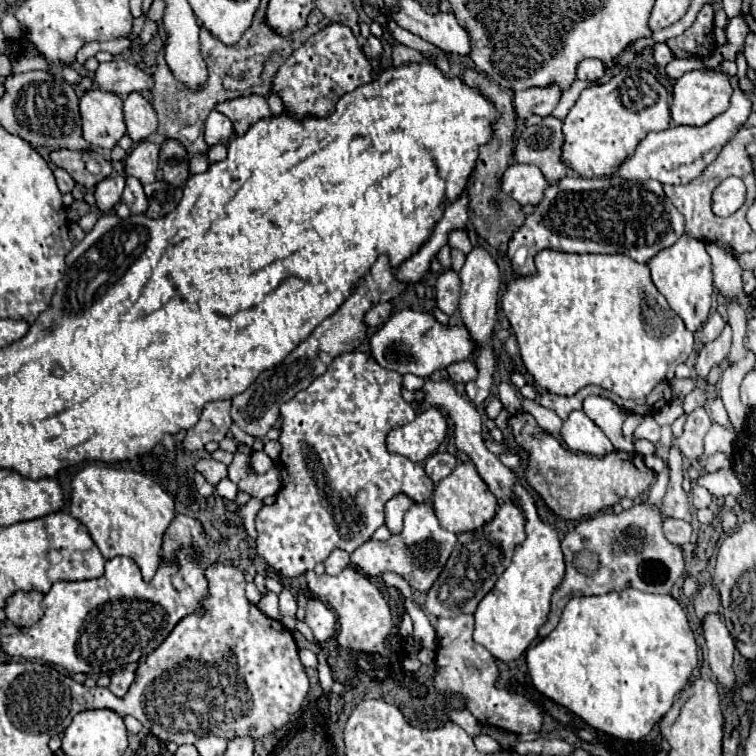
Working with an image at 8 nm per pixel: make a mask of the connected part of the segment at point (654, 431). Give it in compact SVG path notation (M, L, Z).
M647 415L643 423L635 429L635 439L647 439L651 443L659 443L659 433L661 433L661 427L653 421L651 415Z

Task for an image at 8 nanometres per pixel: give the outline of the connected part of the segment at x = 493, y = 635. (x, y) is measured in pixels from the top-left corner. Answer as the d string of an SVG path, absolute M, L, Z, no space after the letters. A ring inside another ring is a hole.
M515 485L513 493L525 513L525 541L517 545L511 565L501 573L495 587L481 599L475 611L475 643L483 645L499 661L515 661L535 641L539 627L547 621L549 601L565 575L563 553L557 531L537 517L535 501L523 485Z

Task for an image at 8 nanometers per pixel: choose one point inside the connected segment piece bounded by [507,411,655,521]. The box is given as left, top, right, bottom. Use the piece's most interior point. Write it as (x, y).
(574, 485)

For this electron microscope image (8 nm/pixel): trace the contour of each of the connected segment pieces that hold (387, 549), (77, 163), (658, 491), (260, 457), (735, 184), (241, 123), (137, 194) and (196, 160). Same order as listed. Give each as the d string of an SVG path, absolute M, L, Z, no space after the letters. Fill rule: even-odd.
M415 503L405 513L405 525L403 525L403 531L399 535L393 535L389 541L373 541L373 539L365 541L361 547L357 547L351 553L351 565L361 569L369 577L377 577L383 571L395 571L413 589L425 593L425 591L429 591L429 587L435 583L437 575L445 567L445 563L453 551L455 541L457 541L457 535L445 531L439 525L439 521L429 505Z
M59 149L59 151L53 151L51 153L51 161L65 169L79 185L91 189L99 183L99 175L93 175L85 169L85 161L83 161L83 155L79 151L69 151L69 149Z
M667 467L657 475L657 483L649 489L649 493L647 493L647 499L645 499L645 503L647 505L661 505L661 501L663 501L663 497L665 497L665 489L667 489L667 481L669 481L669 477L667 477Z
M253 451L253 453L251 453L251 469L253 469L257 475L269 471L271 467L273 467L273 461L271 461L271 457L269 457L265 451Z
M727 177L713 191L713 213L719 217L729 217L745 201L745 185L739 177Z
M247 95L247 97L229 99L229 101L219 103L215 109L233 121L237 135L245 135L251 125L255 125L261 119L271 117L267 97L263 95Z
M127 177L121 201L131 209L131 213L145 213L147 211L147 197L143 193L143 185L135 177Z
M197 153L193 159L191 159L191 173L203 173L205 169L209 169L209 159L207 159L207 153Z

